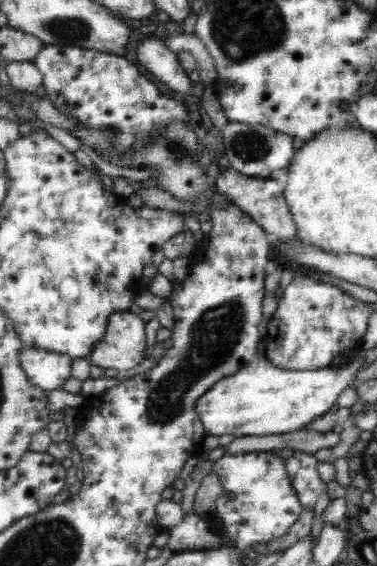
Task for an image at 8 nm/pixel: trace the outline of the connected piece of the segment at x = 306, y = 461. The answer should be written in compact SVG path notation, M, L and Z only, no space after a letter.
M298 452L286 461L290 486L304 510L313 511L325 488L317 471L318 463L316 457Z

